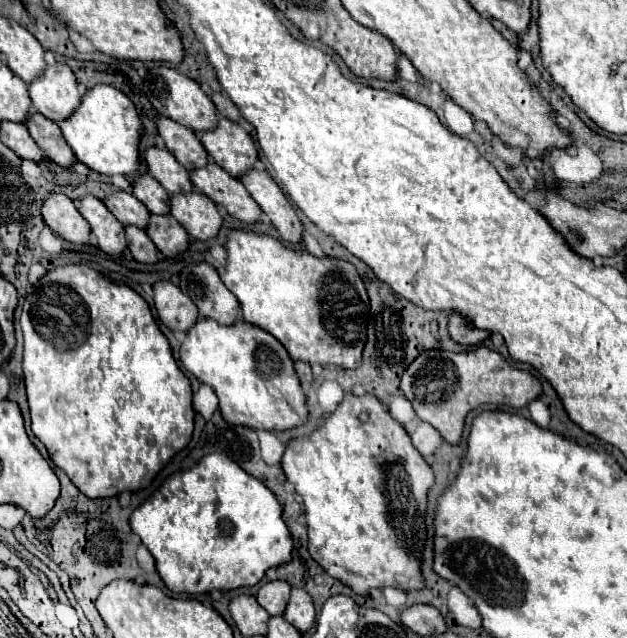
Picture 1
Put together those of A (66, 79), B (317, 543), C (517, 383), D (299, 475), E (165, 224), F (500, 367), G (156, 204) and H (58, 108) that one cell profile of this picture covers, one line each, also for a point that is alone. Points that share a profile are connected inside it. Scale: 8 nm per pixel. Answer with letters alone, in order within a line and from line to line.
A H
B D
C F
E
G

